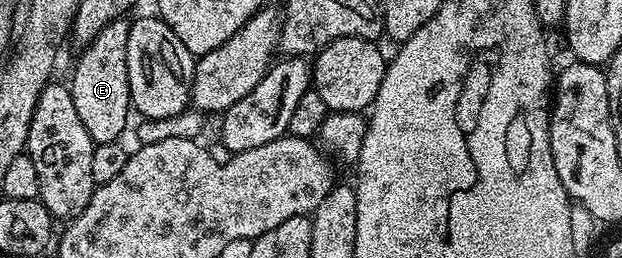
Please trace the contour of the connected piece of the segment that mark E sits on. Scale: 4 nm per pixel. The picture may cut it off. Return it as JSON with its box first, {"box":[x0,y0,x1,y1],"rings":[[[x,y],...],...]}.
{"box":[67,18,131,144],"rings":[[[122,18],[103,26],[89,45],[80,51],[81,57],[73,68],[73,81],[67,87],[75,102],[75,110],[94,144],[118,142],[129,124],[131,101],[127,74],[127,34],[130,21]]]}

